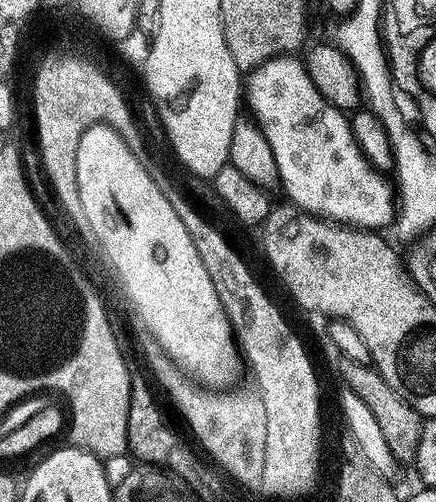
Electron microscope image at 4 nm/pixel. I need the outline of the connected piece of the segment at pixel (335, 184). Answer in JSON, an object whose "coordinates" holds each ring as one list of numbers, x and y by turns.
{"coordinates":[[293,54,275,56,248,73,245,80,245,104,246,107,248,104,252,112,250,115,273,149,280,185,296,207,313,216,349,224,351,227,366,228,368,231,379,232,394,223,397,196,392,181,381,176,383,174,372,166,352,134,348,115,327,101,317,90,302,59]]}

